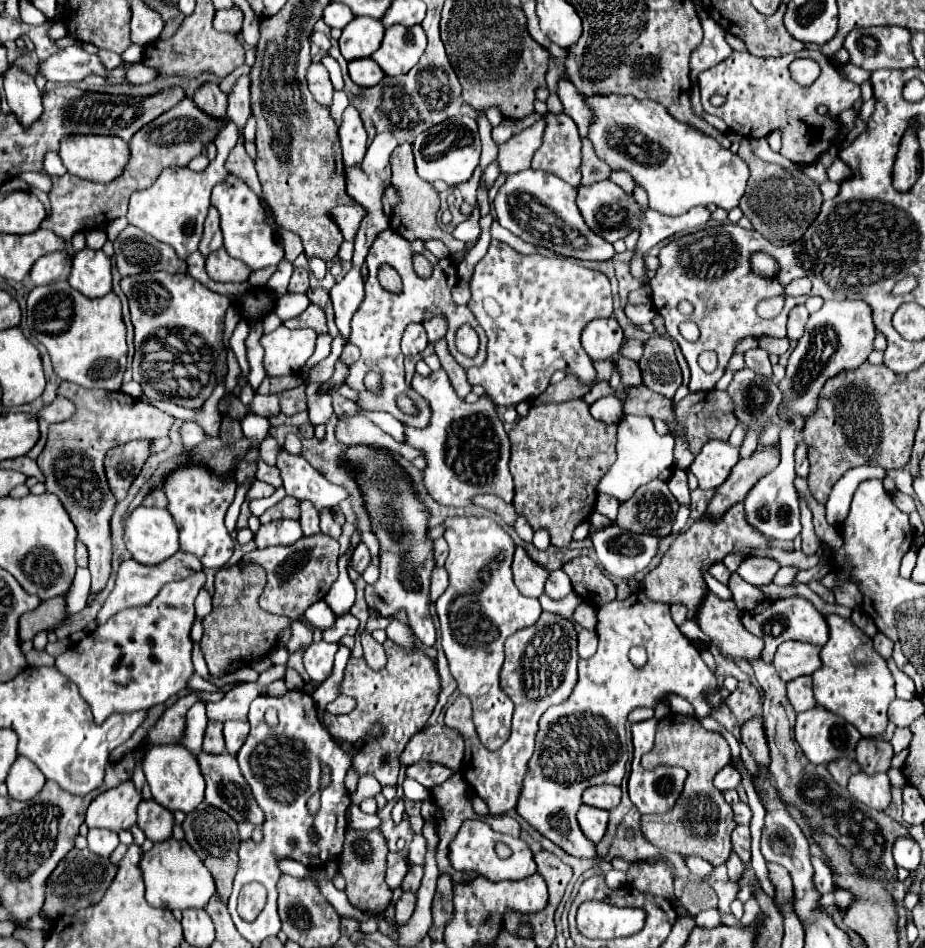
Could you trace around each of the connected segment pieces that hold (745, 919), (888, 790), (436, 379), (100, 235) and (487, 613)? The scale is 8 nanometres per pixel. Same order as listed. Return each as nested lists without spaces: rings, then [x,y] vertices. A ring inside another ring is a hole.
[[[750,899],[746,905],[744,905],[744,915],[742,915],[742,925],[748,925],[750,921],[754,921],[756,919],[756,915],[760,913],[760,905],[758,905],[758,901],[756,899]]]
[[[860,771],[854,777],[850,777],[848,791],[854,799],[878,811],[888,809],[888,805],[892,803],[892,785],[886,773],[866,775]]]
[[[434,371],[428,377],[414,373],[412,389],[420,393],[432,411],[430,425],[424,429],[404,425],[404,443],[418,441],[414,449],[426,459],[426,469],[422,471],[422,481],[432,499],[446,507],[466,507],[470,499],[478,493],[494,493],[506,503],[512,503],[514,485],[508,471],[510,461],[510,439],[504,431],[504,423],[496,413],[492,397],[482,395],[476,403],[466,403],[456,397],[446,371]],[[448,409],[448,417],[446,417]]]
[[[88,231],[86,233],[86,247],[90,247],[90,249],[102,249],[106,239],[108,237],[106,237],[104,231]]]
[[[448,517],[444,521],[444,539],[450,547],[446,559],[446,571],[450,577],[448,589],[436,601],[436,613],[440,619],[442,631],[442,647],[450,665],[450,673],[458,683],[458,693],[472,701],[474,709],[474,725],[480,735],[480,741],[486,749],[496,751],[500,749],[508,735],[510,735],[510,721],[512,721],[512,701],[500,689],[500,669],[504,661],[504,641],[516,629],[534,625],[540,617],[540,603],[538,599],[522,597],[518,587],[514,585],[514,577],[510,573],[510,561],[514,559],[514,541],[512,537],[490,517]]]

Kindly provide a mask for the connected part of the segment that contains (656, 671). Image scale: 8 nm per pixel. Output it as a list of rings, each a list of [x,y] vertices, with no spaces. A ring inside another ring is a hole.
[[[634,593],[624,601],[610,601],[598,609],[596,633],[598,633],[598,651],[594,653],[594,657],[578,661],[578,683],[574,687],[574,693],[564,703],[546,709],[546,713],[540,717],[538,733],[536,733],[536,749],[532,759],[528,761],[528,771],[522,781],[522,793],[516,805],[518,815],[524,817],[536,831],[540,831],[552,843],[560,845],[566,853],[584,859],[594,857],[596,849],[594,843],[586,841],[586,837],[582,835],[576,821],[576,811],[582,805],[582,793],[586,787],[602,785],[602,783],[620,785],[628,761],[628,749],[626,749],[628,713],[636,707],[654,707],[656,701],[666,699],[670,693],[674,693],[688,699],[694,705],[694,715],[698,719],[704,719],[710,715],[710,707],[704,701],[704,695],[716,687],[714,673],[702,661],[696,645],[680,633],[678,625],[670,617],[670,605],[666,603],[650,601],[646,595],[634,597]],[[634,645],[640,645],[648,651],[648,663],[642,669],[636,669],[628,659],[628,651]]]

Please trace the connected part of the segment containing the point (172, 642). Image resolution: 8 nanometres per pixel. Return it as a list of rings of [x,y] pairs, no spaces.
[[[192,573],[182,581],[168,583],[148,605],[118,611],[106,623],[98,625],[92,633],[88,633],[82,641],[78,641],[68,651],[56,657],[58,671],[78,685],[82,699],[92,709],[96,725],[102,725],[112,713],[134,713],[150,709],[152,705],[164,703],[176,693],[188,689],[188,679],[194,675],[194,665],[192,665],[194,643],[190,639],[190,629],[196,619],[194,601],[204,583],[206,583],[204,573]]]

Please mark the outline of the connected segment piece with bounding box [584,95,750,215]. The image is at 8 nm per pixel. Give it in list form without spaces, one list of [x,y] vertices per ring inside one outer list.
[[[606,95],[606,97],[584,97],[586,105],[590,105],[594,113],[594,121],[590,123],[590,141],[594,145],[596,155],[606,161],[614,171],[628,171],[638,187],[642,187],[648,193],[650,209],[660,211],[664,215],[682,215],[688,209],[696,205],[718,205],[726,211],[734,209],[742,195],[746,181],[750,177],[750,171],[746,169],[746,161],[732,153],[730,149],[724,149],[714,137],[708,137],[700,133],[694,127],[686,127],[680,121],[674,121],[670,113],[666,113],[664,105],[658,105],[656,101],[638,101],[632,95]]]

